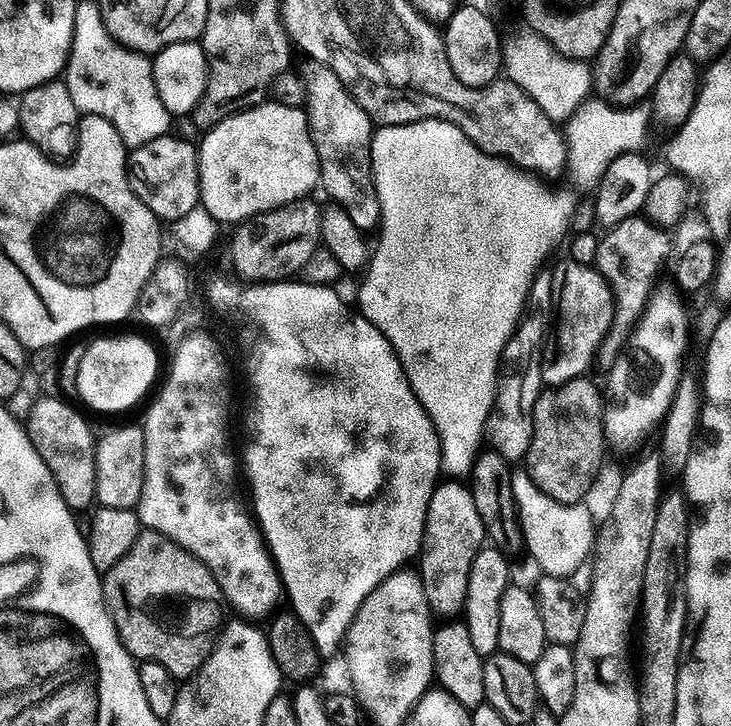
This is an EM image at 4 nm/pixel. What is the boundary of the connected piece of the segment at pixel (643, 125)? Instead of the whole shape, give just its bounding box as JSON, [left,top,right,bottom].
[562,98,650,183]

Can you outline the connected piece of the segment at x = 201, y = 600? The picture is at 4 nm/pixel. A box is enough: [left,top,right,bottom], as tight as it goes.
[102,530,226,678]

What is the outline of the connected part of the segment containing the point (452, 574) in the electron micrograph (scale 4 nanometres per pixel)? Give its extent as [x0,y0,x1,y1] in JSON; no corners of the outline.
[418,478,485,618]

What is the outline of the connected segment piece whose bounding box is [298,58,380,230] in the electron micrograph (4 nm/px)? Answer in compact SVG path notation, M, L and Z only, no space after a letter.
M311 58L303 61L305 64L298 68L298 75L304 83L304 102L303 107L308 113L308 129L312 135L312 141L318 154L320 163L320 182L319 187L324 188L328 195L327 199L333 204L337 204L346 214L350 214L350 222L362 230L375 229L380 223L380 203L376 193L376 183L372 180L372 133L374 122L362 110L362 106L352 97L348 90L348 85L330 70L322 62Z

